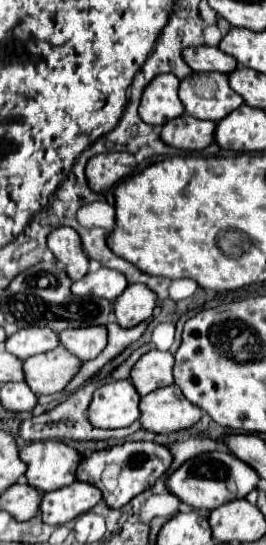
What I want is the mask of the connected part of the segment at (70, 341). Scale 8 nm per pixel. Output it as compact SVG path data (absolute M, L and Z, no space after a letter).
M106 326L68 330L68 332L60 332L60 342L80 360L88 362L88 360L94 360L106 348L108 330Z

